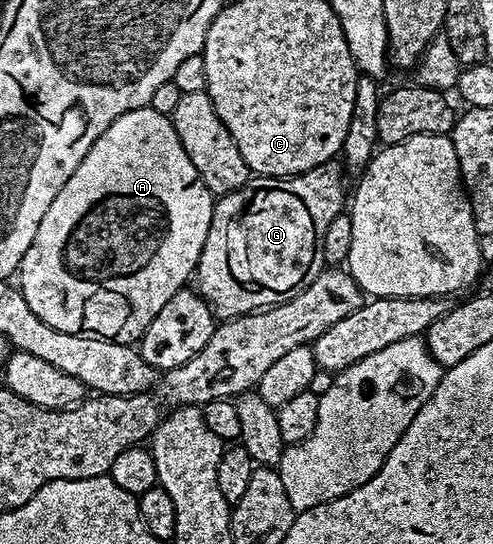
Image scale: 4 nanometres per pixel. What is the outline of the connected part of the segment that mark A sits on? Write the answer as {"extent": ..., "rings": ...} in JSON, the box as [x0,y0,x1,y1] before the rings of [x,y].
{"extent":[17,107,217,345],"rings":[[[150,107],[134,109],[118,117],[100,135],[97,143],[93,143],[93,147],[89,147],[89,151],[85,155],[85,159],[81,159],[77,171],[73,171],[73,175],[69,175],[69,179],[65,183],[65,187],[61,187],[57,199],[53,199],[53,203],[49,203],[49,211],[45,211],[45,219],[41,219],[41,227],[37,227],[37,235],[33,235],[33,243],[29,247],[29,251],[25,251],[19,264],[17,287],[25,295],[25,303],[29,303],[33,315],[37,315],[37,319],[49,323],[49,327],[62,333],[81,333],[102,337],[104,341],[116,341],[122,345],[131,345],[138,342],[139,338],[143,336],[143,332],[149,327],[149,323],[153,323],[157,311],[161,311],[161,307],[165,307],[165,303],[169,303],[169,299],[173,299],[176,291],[184,288],[190,282],[187,280],[190,279],[195,264],[197,264],[196,269],[200,264],[199,256],[202,255],[203,248],[207,245],[207,236],[211,233],[211,220],[214,217],[217,217],[216,198],[209,191],[209,187],[205,187],[197,167],[193,167],[193,163],[177,135],[174,120],[168,114],[158,113]]]}

